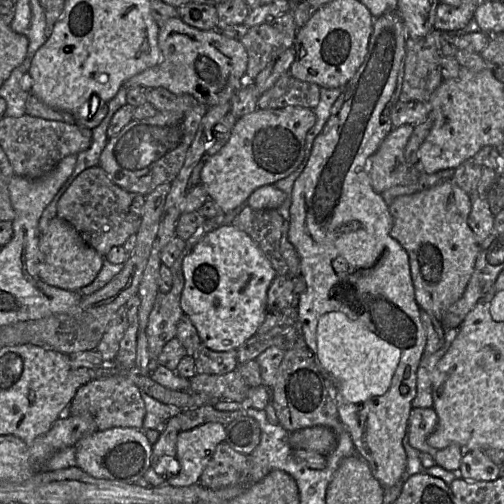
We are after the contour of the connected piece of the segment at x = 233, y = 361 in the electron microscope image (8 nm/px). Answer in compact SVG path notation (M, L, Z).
M202 342L191 354L197 374L224 375L239 365L236 350L216 352Z

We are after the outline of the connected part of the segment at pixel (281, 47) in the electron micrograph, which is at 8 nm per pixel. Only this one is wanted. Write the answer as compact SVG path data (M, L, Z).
M293 10L249 28L239 40L248 55L247 69L241 79L241 85L253 84L257 75L272 60L288 48L294 47L298 30Z

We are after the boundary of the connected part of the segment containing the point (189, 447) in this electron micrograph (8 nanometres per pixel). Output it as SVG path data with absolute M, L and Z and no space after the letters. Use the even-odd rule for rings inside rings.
M209 422L178 434L176 442L177 472L167 483L174 487L198 484L216 446L225 440L225 426Z

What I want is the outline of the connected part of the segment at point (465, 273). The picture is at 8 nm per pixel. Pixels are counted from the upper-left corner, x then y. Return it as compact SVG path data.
M453 179L413 194L398 196L389 204L393 218L390 235L408 253L416 301L420 310L428 311L439 321L445 311L463 295L474 272L479 244L468 225L471 208L472 196L461 189Z

